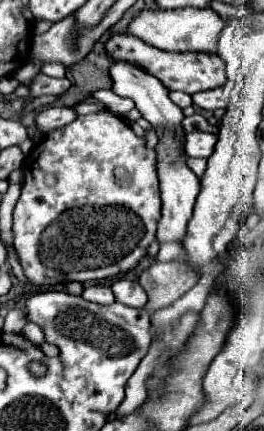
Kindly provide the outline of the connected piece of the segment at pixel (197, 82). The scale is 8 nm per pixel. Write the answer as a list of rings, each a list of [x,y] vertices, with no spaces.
[[[131,34],[111,36],[105,44],[105,50],[115,62],[131,62],[143,68],[145,72],[153,74],[157,80],[161,80],[161,84],[167,90],[181,90],[185,94],[195,94],[195,92],[203,92],[209,88],[217,88],[225,84],[227,80],[225,62],[217,54],[209,54],[209,52],[165,52],[165,50],[157,50],[145,44],[143,40]]]

